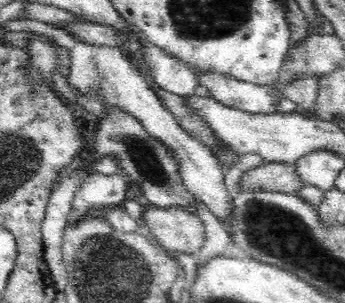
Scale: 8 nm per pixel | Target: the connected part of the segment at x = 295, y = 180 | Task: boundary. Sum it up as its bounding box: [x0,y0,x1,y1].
[236,162,306,194]

